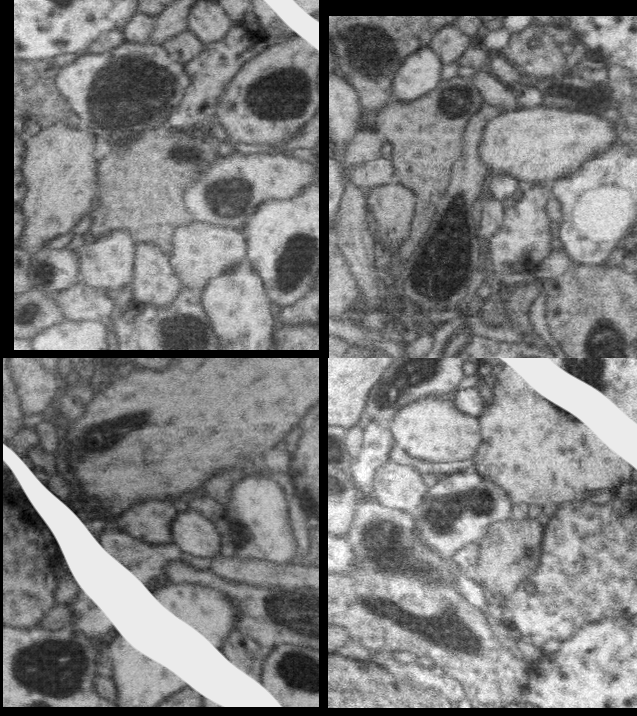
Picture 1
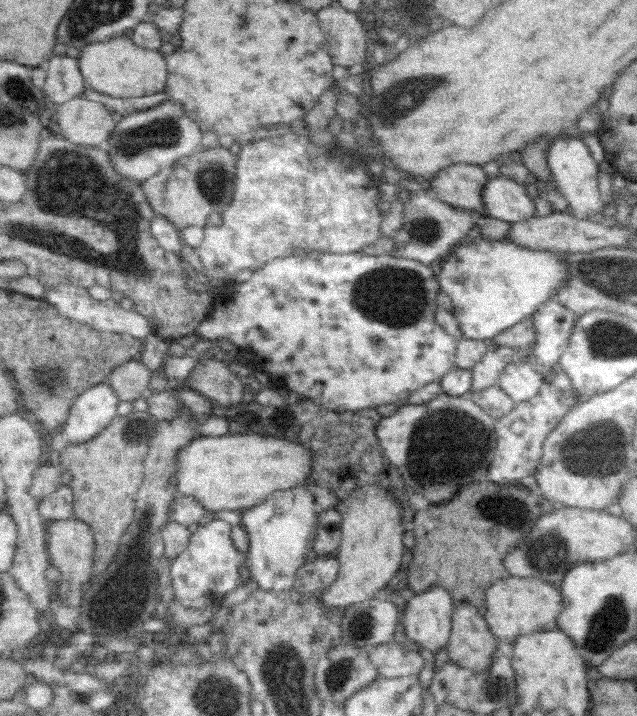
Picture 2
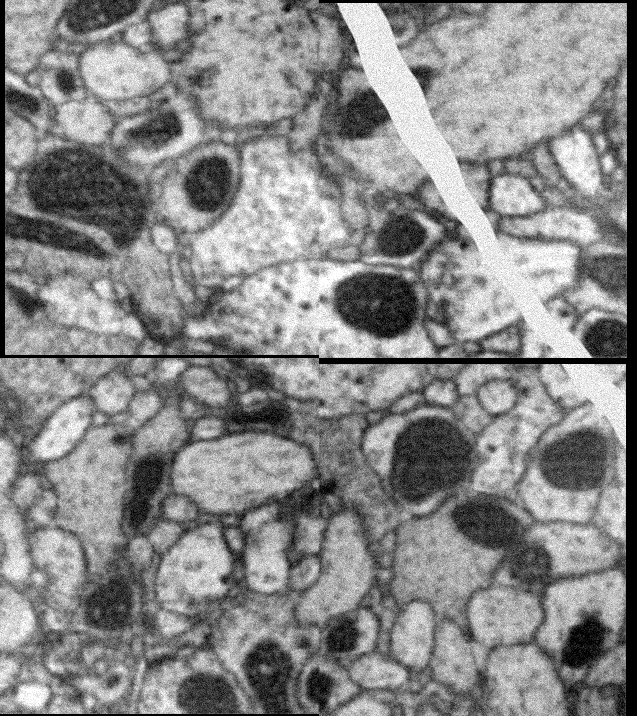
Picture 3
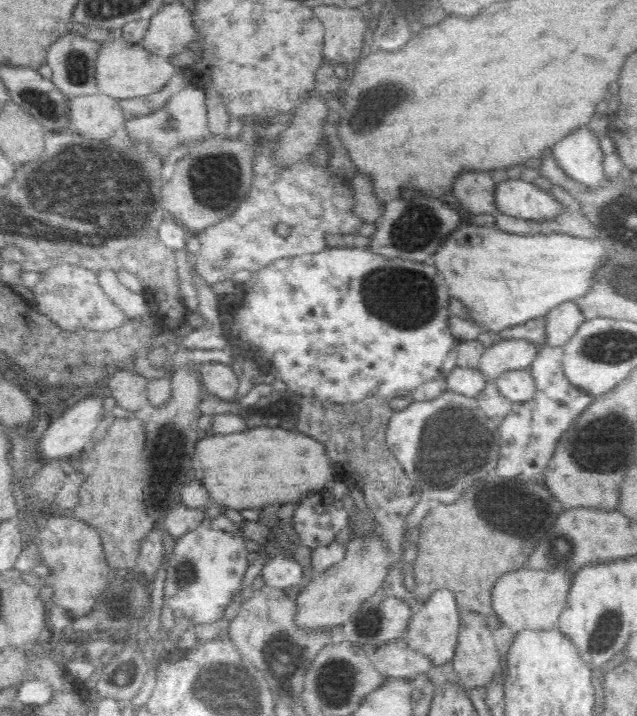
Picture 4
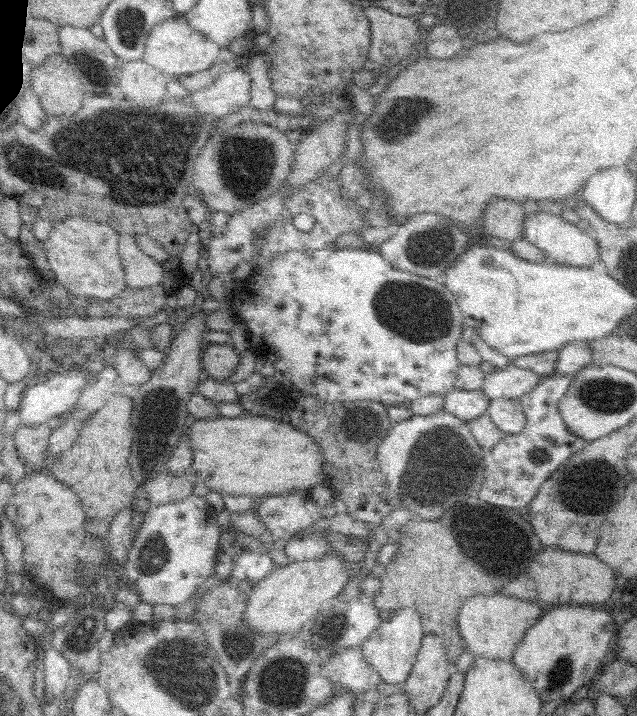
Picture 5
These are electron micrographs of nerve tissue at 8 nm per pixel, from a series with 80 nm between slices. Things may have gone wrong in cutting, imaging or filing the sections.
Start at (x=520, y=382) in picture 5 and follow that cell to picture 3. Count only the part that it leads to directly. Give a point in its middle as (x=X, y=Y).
(x=478, y=371)

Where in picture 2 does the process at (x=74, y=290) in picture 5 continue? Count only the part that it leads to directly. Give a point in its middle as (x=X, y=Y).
(x=73, y=302)

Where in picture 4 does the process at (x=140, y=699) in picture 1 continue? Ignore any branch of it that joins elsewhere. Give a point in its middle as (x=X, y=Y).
(x=504, y=280)

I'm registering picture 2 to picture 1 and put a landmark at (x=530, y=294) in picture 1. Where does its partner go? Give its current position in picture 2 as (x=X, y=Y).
(x=211, y=626)

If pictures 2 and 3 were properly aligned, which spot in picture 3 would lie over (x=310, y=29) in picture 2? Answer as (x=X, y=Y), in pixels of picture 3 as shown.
(x=307, y=30)

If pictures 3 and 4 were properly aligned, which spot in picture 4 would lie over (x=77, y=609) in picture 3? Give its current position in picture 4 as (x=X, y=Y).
(x=86, y=606)

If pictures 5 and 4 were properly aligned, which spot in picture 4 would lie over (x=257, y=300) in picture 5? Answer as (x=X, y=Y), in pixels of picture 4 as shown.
(x=249, y=310)

